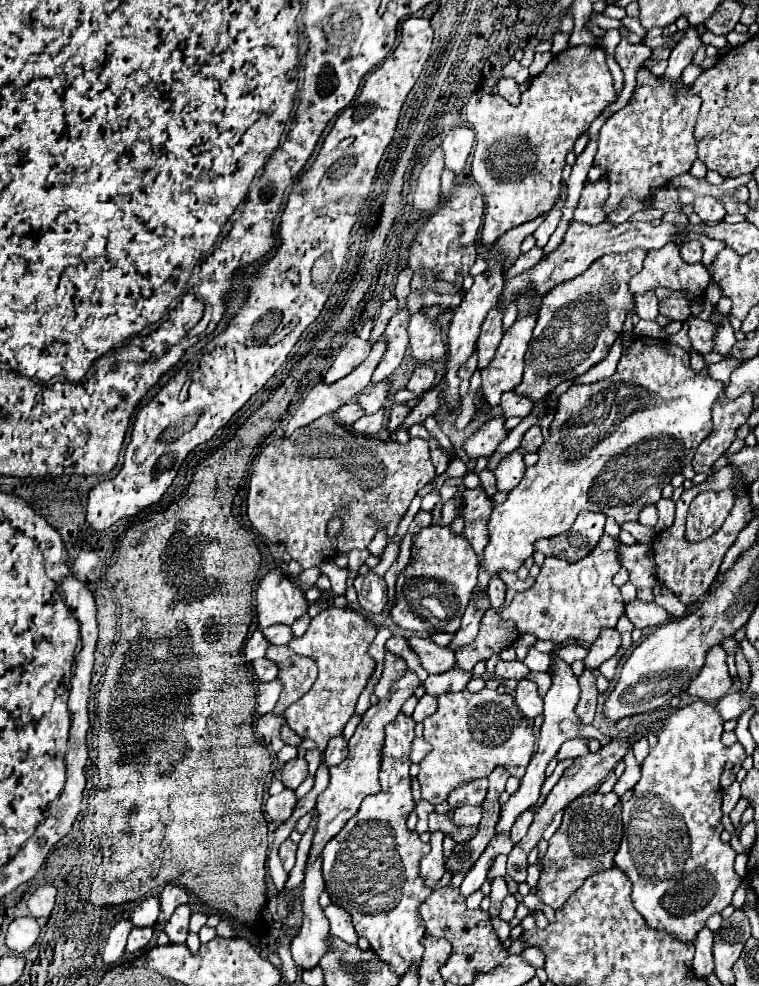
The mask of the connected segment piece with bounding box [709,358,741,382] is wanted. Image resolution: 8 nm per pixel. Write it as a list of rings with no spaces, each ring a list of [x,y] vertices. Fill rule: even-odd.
[[[727,358],[727,360],[723,360],[723,362],[717,362],[717,364],[711,364],[709,368],[709,376],[713,376],[713,378],[717,378],[717,380],[721,380],[721,382],[727,382],[729,380],[729,376],[731,376],[731,372],[733,372],[733,366],[739,366],[741,364],[741,360],[735,360],[735,358]]]

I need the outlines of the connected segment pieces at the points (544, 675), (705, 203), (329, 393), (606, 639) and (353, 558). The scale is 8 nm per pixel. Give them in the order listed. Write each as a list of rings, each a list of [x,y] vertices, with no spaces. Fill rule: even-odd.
[[[530,672],[526,678],[537,685],[539,695],[545,695],[552,683],[551,677],[547,672]]]
[[[697,196],[695,204],[693,204],[695,212],[699,214],[701,220],[713,220],[713,222],[721,222],[725,218],[725,208],[719,200],[711,198],[711,196]]]
[[[381,336],[373,344],[373,350],[371,350],[369,358],[357,370],[353,370],[349,376],[341,378],[335,384],[319,382],[317,386],[313,386],[313,390],[301,402],[299,410],[295,412],[295,416],[289,420],[285,436],[293,434],[293,430],[297,430],[297,428],[301,428],[305,424],[311,424],[313,420],[317,420],[317,418],[321,418],[325,414],[333,414],[345,402],[349,402],[357,394],[361,394],[361,390],[365,390],[369,386],[373,370],[381,362],[383,354],[385,354],[385,338]]]
[[[603,630],[599,640],[593,642],[593,646],[589,648],[589,656],[585,658],[585,666],[589,670],[599,668],[605,660],[609,660],[621,646],[621,638],[617,630]]]
[[[353,550],[353,552],[349,552],[347,554],[349,556],[349,570],[351,570],[351,576],[357,576],[357,570],[359,570],[359,566],[367,560],[367,556],[369,556],[369,552],[367,550]]]

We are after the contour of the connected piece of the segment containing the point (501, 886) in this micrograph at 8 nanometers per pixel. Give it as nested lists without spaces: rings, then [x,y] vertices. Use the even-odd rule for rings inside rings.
[[[497,878],[497,880],[491,882],[491,908],[489,908],[491,916],[499,916],[501,902],[507,894],[509,894],[509,890],[507,890],[507,884],[505,884],[503,878]]]

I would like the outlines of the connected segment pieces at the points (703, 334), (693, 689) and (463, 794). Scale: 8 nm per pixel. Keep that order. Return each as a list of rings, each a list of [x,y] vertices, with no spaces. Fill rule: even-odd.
[[[691,316],[691,318],[687,320],[687,324],[691,326],[691,328],[689,328],[689,330],[691,330],[691,332],[689,332],[689,338],[691,338],[693,348],[695,348],[697,352],[701,352],[701,354],[713,352],[713,348],[715,348],[717,324],[705,322],[705,320],[695,318],[695,316]]]
[[[719,646],[711,648],[705,658],[705,666],[701,668],[699,676],[691,682],[689,694],[703,698],[703,700],[717,700],[723,698],[733,684],[733,678],[727,670],[727,652]]]
[[[487,778],[467,782],[465,786],[453,790],[447,802],[449,802],[451,808],[461,808],[461,806],[467,806],[467,804],[469,804],[469,806],[479,806],[479,804],[485,800],[485,790],[487,790],[487,786],[489,786]]]

